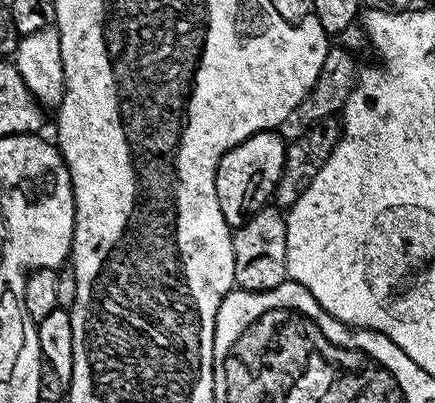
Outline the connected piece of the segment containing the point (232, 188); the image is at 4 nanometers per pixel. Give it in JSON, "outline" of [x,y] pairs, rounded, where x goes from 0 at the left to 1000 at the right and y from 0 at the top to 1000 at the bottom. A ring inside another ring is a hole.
{"outline":[[[630,323],[591,328],[533,362],[533,372],[506,392],[506,412],[497,422],[497,494],[506,499],[506,531],[515,531],[515,551],[524,551],[533,571],[561,561],[623,504],[657,390],[660,350],[646,347],[639,335]]]}

